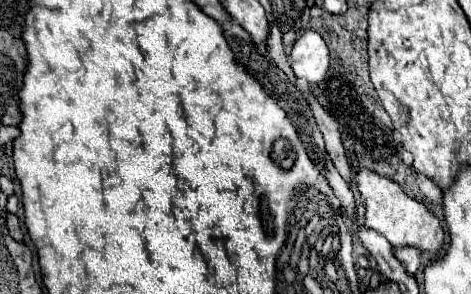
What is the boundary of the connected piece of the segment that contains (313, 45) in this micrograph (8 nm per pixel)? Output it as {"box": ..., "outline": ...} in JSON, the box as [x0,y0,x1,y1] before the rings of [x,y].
{"box":[288,30,330,84],"outline":[[[312,30],[304,32],[296,40],[288,60],[290,60],[290,66],[296,74],[296,78],[304,78],[310,84],[324,80],[328,66],[330,66],[326,42],[322,40],[322,36],[318,32],[312,32]]]}

